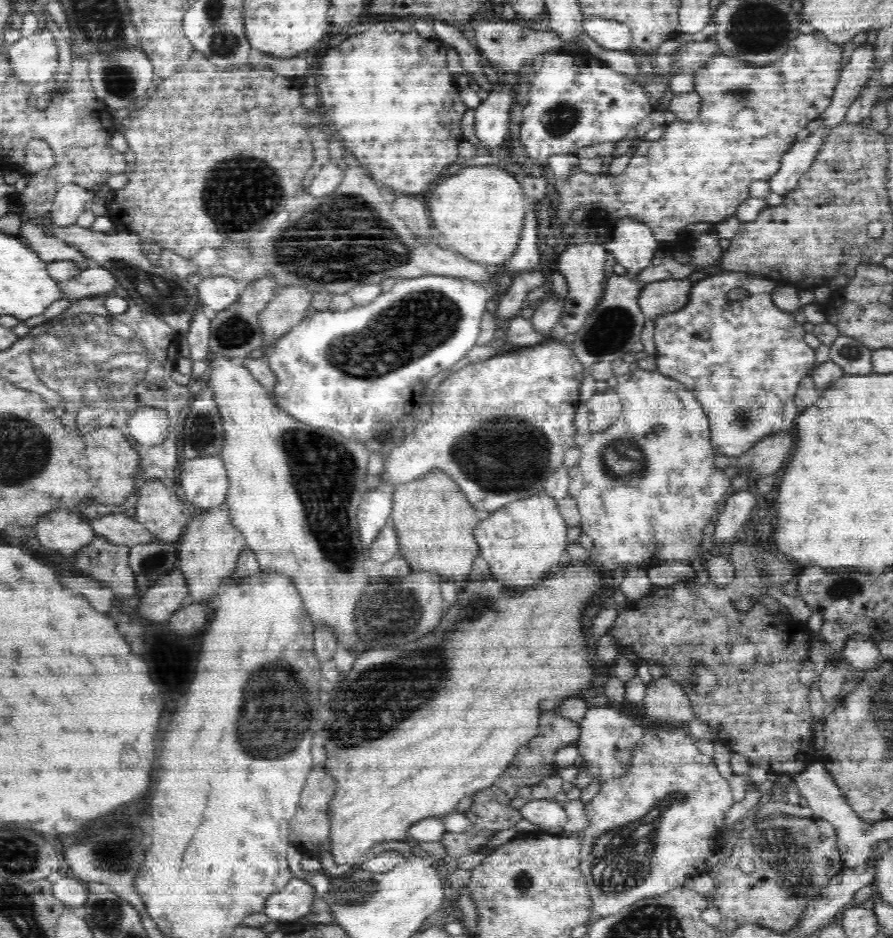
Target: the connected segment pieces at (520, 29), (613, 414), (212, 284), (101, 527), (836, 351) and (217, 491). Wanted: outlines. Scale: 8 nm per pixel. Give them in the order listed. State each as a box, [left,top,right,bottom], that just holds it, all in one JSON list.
[[474,19,575,73],[586,388,623,433],[200,276,244,312],[90,513,157,547],[829,335,872,375],[179,455,229,511]]

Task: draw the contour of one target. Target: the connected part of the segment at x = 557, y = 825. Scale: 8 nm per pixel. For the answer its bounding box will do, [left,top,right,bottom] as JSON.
[520,798,567,831]

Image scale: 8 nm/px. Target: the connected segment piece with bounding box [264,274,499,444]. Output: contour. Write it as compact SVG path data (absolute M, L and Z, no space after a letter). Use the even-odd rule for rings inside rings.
M426 275L426 276L419 276L418 278L400 278L396 279L396 282L394 282L391 289L388 289L386 292L380 293L378 295L378 298L375 298L372 300L372 302L366 303L364 306L354 306L352 308L349 308L348 310L322 310L316 311L316 313L305 317L304 319L301 319L298 323L295 324L294 327L291 327L291 330L286 332L286 334L282 334L278 340L274 340L274 343L271 345L268 345L265 348L265 354L267 364L270 365L270 368L272 371L274 371L275 377L277 378L276 386L274 386L272 390L272 395L277 401L277 405L282 409L285 410L290 416L293 416L294 418L300 420L300 422L304 422L304 424L310 424L310 426L314 426L314 428L327 428L328 430L334 430L336 432L339 432L340 434L344 434L346 438L352 439L354 442L361 442L362 444L365 444L369 440L375 440L379 437L382 437L384 435L384 431L390 431L391 428L394 428L396 424L398 424L398 420L401 419L408 410L406 410L406 404L410 402L410 398L418 398L420 396L420 384L422 382L428 382L430 378L434 378L436 374L440 374L440 372L444 372L444 370L448 370L450 366L454 366L458 360L462 360L466 354L468 354L468 351L476 344L477 338L480 333L480 321L482 320L482 315L484 312L486 312L486 302L488 300L492 300L492 296L494 296L494 293L499 294L498 292L495 292L495 288L493 288L493 284L498 282L498 276L496 275L496 282L492 282L492 284L475 284L475 282L467 281L463 278L456 278L451 276L442 276L442 275Z

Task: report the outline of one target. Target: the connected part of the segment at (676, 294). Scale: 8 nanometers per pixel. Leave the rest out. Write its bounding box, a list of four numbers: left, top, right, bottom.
[638,277,694,319]

